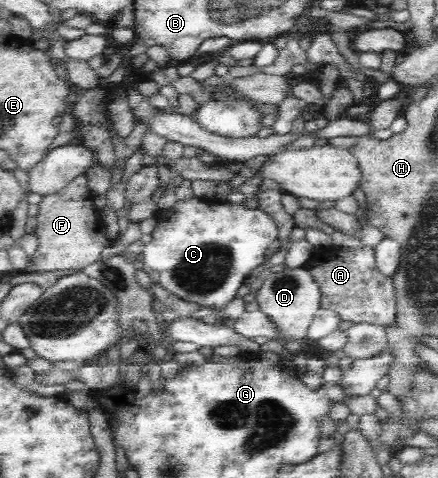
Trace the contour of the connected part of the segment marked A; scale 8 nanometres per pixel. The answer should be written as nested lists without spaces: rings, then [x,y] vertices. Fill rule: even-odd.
[[[360,243],[356,248],[340,248],[333,244],[313,248],[306,271],[321,290],[321,306],[336,312],[346,322],[367,322],[384,326],[395,315],[393,280],[382,273],[375,262],[375,248]]]

